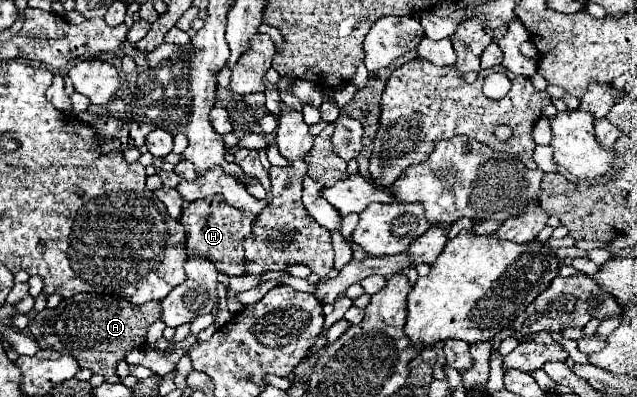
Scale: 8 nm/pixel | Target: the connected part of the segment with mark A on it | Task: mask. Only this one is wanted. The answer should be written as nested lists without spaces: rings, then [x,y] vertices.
[[[77,293],[69,299],[61,299],[55,309],[43,309],[29,323],[29,333],[39,341],[41,349],[55,349],[59,353],[73,355],[79,367],[91,369],[95,375],[109,379],[117,363],[127,357],[129,351],[145,347],[147,327],[161,315],[161,303],[133,305],[119,295]]]

